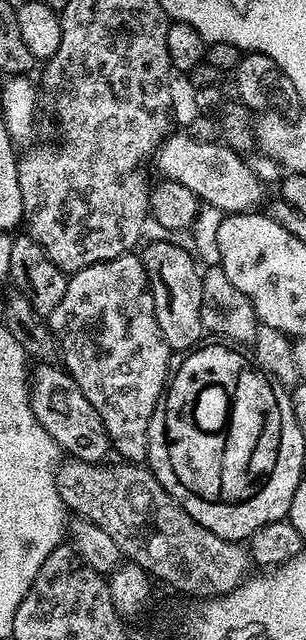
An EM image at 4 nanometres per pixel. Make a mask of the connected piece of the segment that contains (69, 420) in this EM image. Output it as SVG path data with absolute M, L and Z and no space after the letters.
M40 363L36 368L29 383L31 385L31 409L37 422L41 422L41 426L54 438L56 445L68 457L84 460L90 464L106 461L112 451L111 439L107 436L97 410L93 410L89 398L81 394L77 382L73 382L73 378L62 367L54 364Z

